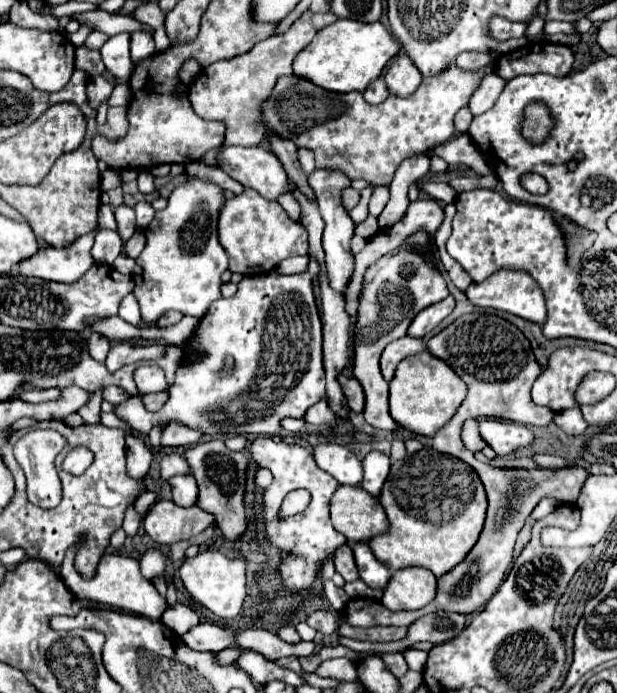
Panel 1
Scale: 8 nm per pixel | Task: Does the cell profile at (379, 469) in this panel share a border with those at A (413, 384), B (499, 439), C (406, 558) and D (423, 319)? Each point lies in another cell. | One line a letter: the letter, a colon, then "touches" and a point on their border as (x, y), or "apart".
A: apart
B: apart
C: touches (385, 479)
D: apart

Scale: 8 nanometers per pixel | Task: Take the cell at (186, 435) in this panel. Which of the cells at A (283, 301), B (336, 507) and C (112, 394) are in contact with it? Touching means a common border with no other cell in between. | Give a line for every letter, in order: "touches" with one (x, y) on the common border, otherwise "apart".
A: touches (186, 425)
B: apart
C: apart

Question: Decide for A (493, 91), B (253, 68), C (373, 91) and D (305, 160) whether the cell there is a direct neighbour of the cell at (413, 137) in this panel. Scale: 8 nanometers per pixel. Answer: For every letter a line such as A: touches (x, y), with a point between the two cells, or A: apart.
A: touches (478, 86)
B: touches (267, 99)
C: touches (370, 102)
D: touches (313, 154)

